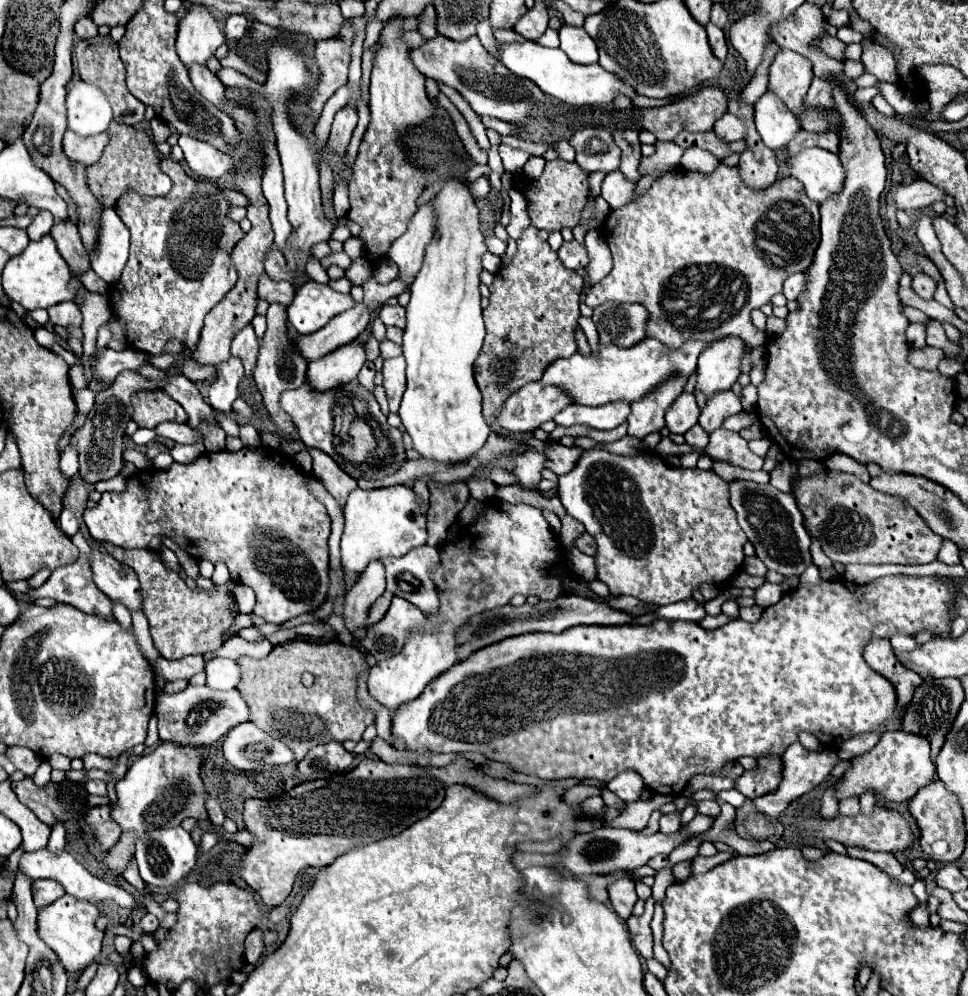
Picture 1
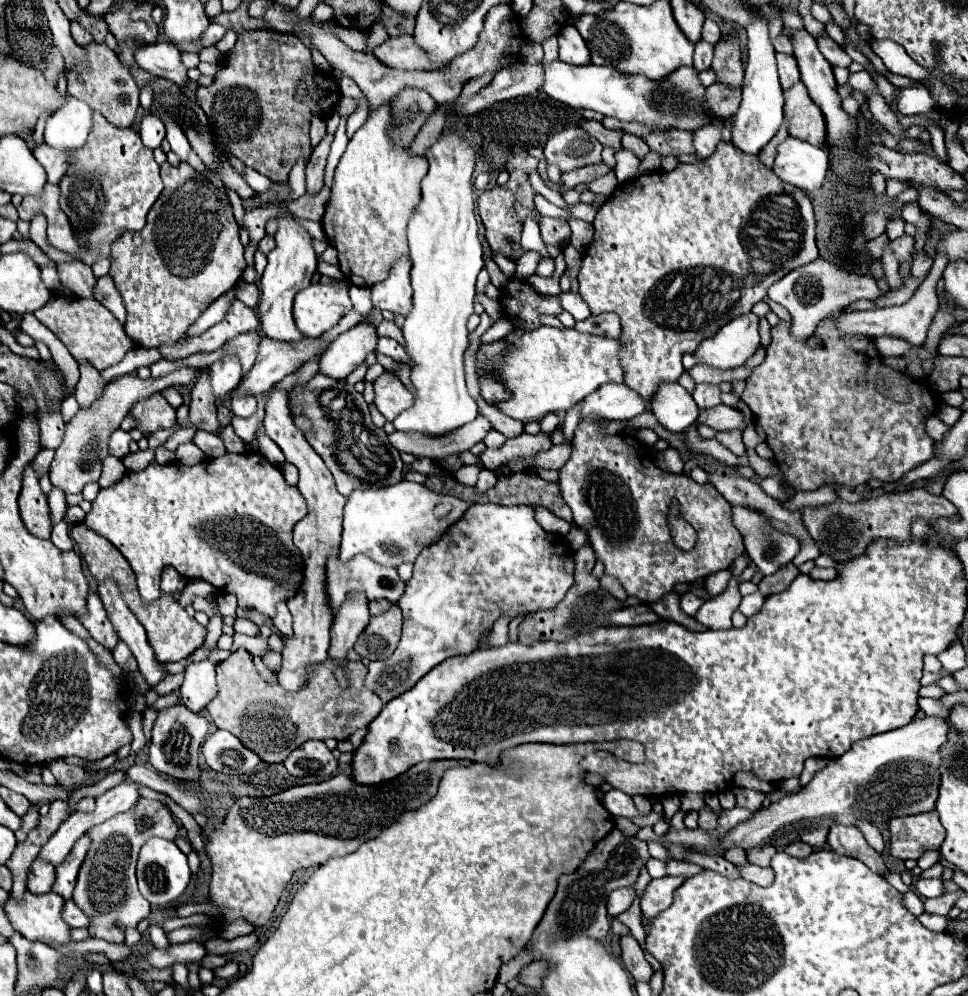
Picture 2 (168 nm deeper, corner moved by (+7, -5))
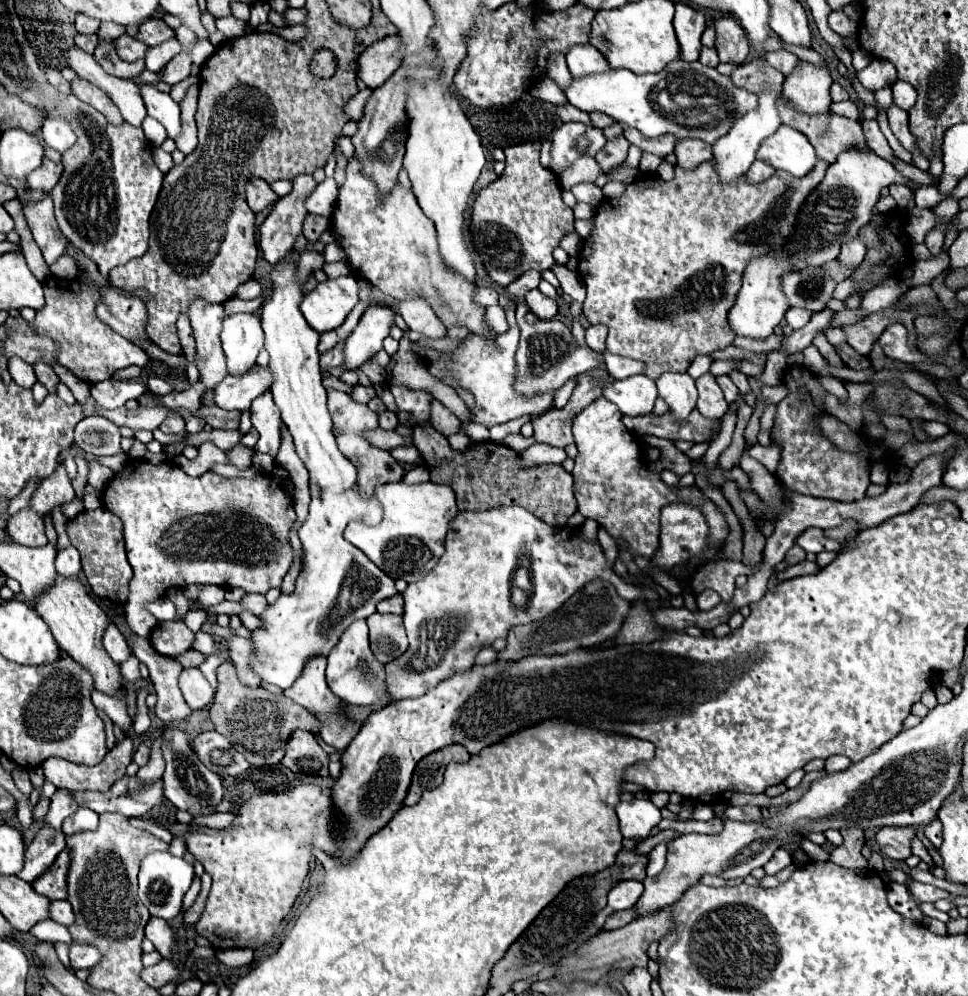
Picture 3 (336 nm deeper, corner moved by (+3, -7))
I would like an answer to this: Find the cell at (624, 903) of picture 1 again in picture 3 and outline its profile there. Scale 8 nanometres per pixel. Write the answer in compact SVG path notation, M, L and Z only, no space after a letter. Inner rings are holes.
M625 880L619 882L611 892L609 892L609 908L613 912L633 908L635 902L639 902L643 894L643 884L637 880Z

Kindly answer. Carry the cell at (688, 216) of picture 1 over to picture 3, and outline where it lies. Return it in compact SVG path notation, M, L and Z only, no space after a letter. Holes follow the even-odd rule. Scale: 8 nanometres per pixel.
M709 160L693 170L675 166L673 180L661 180L647 174L625 186L619 198L605 198L593 216L591 236L579 254L579 274L587 288L585 318L591 324L607 324L607 350L611 354L639 360L645 364L645 376L657 380L663 372L685 372L701 354L713 354L727 348L735 334L729 328L727 314L741 290L745 266L751 258L759 258L789 242L795 230L799 210L811 190L819 186L827 164L819 160L807 178L795 178L777 170L771 178L751 184L745 176L723 184L717 178L715 162Z

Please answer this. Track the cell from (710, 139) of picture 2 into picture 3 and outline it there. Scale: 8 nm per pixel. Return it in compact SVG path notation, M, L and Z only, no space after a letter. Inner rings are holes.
M685 138L685 140L677 142L675 154L677 154L677 164L681 168L695 168L697 164L713 158L713 148L711 148L711 144L699 140L699 138Z

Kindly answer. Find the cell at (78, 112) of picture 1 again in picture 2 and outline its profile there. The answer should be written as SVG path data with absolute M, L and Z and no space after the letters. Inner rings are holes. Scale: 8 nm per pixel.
M69 96L67 104L47 118L43 140L51 148L79 148L91 130L91 114L85 102Z

